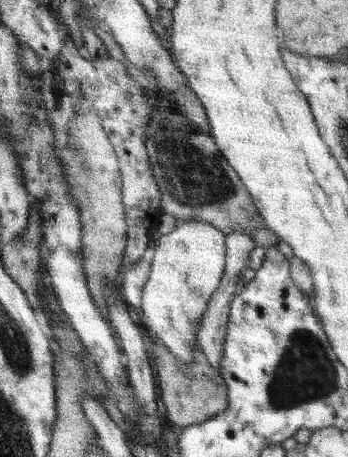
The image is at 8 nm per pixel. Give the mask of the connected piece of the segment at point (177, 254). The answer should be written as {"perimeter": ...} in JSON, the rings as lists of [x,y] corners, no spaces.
{"perimeter":[[[177,219],[174,230],[168,234],[161,234],[155,245],[155,253],[151,261],[151,273],[142,291],[142,305],[140,314],[141,327],[150,335],[158,337],[166,349],[182,360],[192,360],[192,350],[197,345],[196,334],[200,321],[206,312],[208,301],[220,286],[225,271],[226,234],[216,226],[201,221],[185,222]]]}

